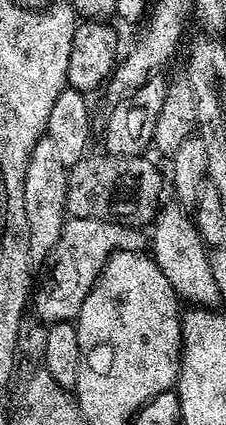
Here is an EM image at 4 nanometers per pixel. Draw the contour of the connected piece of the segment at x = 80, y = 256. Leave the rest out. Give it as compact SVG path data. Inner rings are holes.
M73 216L64 220L61 238L55 243L55 249L49 257L51 273L48 274L43 289L33 296L36 314L46 322L78 321L81 302L89 298L93 286L99 281L99 275L103 273L107 259L120 250L139 250L144 247L145 236L139 232L142 231L138 227L106 218L90 220Z

